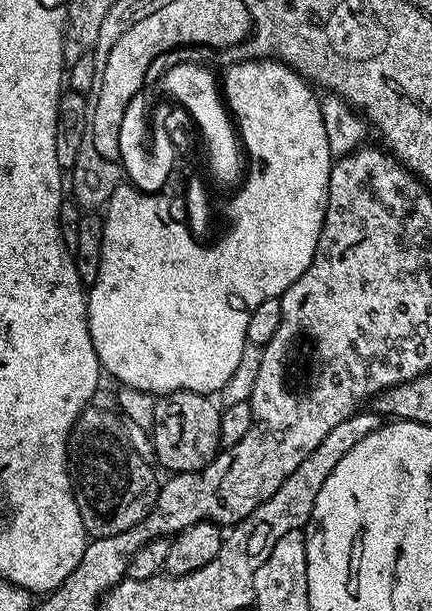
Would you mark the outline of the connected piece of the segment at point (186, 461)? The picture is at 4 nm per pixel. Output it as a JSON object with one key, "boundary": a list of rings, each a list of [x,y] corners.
{"boundary":[[[181,391],[158,396],[153,405],[151,434],[156,464],[170,474],[194,473],[211,464],[222,448],[220,417],[222,410],[212,396]]]}

